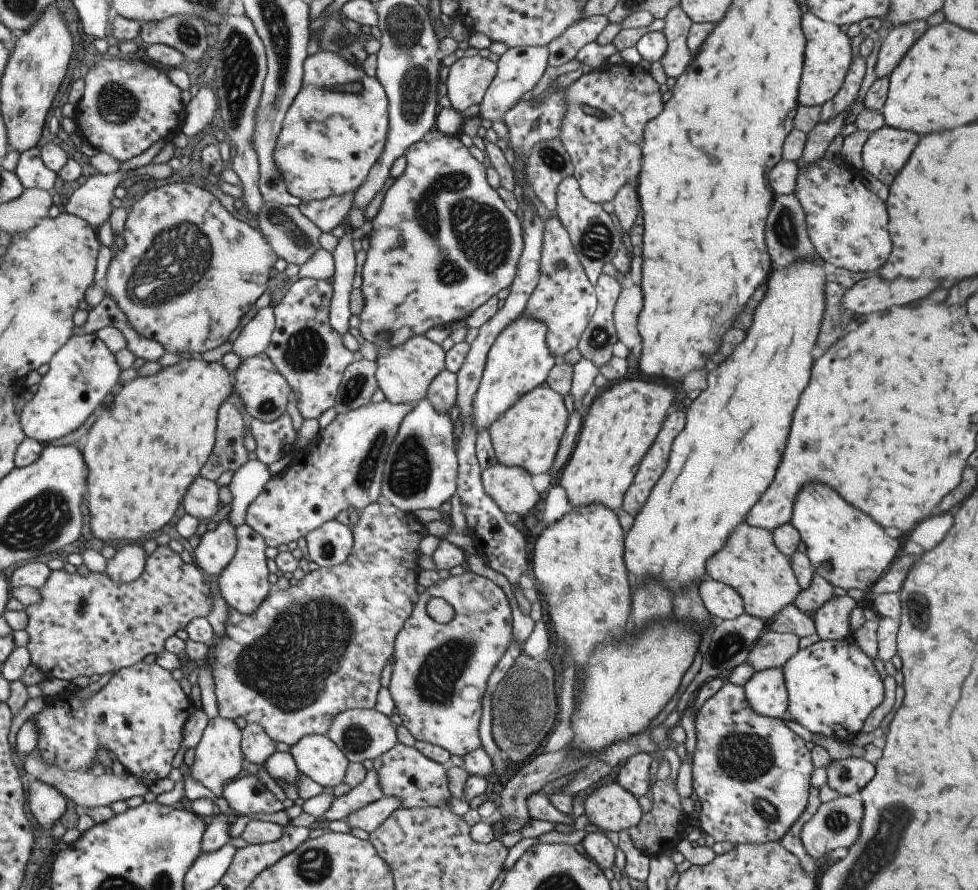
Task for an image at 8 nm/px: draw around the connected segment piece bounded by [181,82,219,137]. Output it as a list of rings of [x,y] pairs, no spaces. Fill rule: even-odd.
[[[213,84],[201,85],[196,96],[185,106],[186,118],[181,132],[186,136],[196,136],[212,122],[214,112],[219,108],[219,101]]]

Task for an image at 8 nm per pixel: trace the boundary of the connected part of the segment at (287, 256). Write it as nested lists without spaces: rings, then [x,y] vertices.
[[[265,201],[257,214],[257,221],[254,224],[267,238],[277,256],[288,263],[302,266],[321,248],[319,238],[323,232],[314,224],[314,221],[306,218],[306,215],[299,207],[286,206],[276,201]]]

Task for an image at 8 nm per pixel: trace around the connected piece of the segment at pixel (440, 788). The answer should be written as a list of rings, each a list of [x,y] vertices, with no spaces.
[[[396,743],[382,756],[382,766],[377,770],[377,777],[384,797],[396,797],[402,809],[440,807],[448,810],[451,799],[447,766],[426,758],[416,747],[407,747]]]

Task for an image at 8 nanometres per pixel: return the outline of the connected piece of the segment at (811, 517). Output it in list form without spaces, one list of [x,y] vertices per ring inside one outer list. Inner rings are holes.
[[[811,482],[798,493],[790,523],[806,544],[806,554],[815,574],[847,591],[858,588],[864,593],[870,592],[900,550],[898,540],[889,536],[883,526],[862,510],[846,504],[824,482]]]

